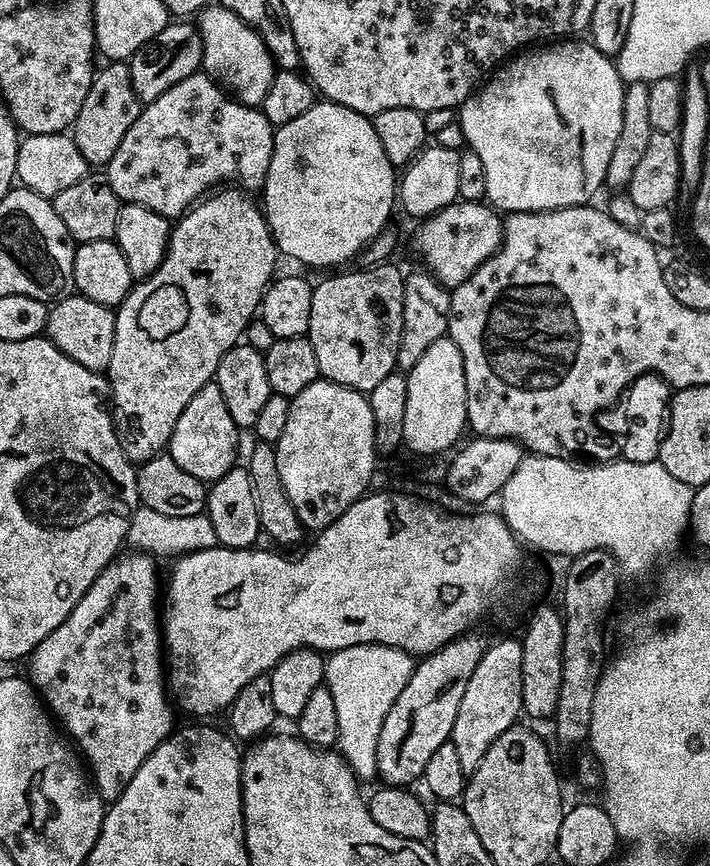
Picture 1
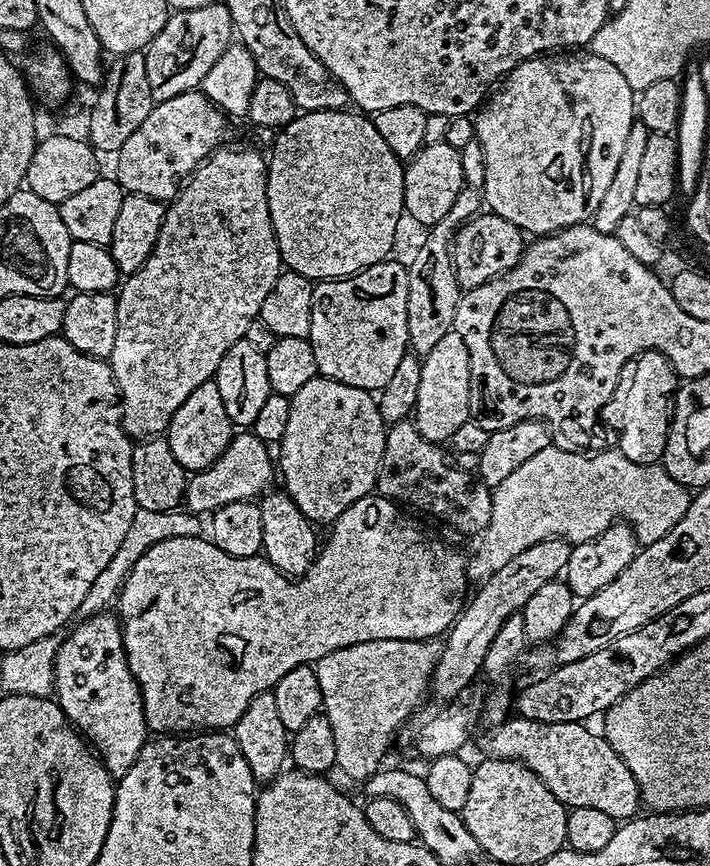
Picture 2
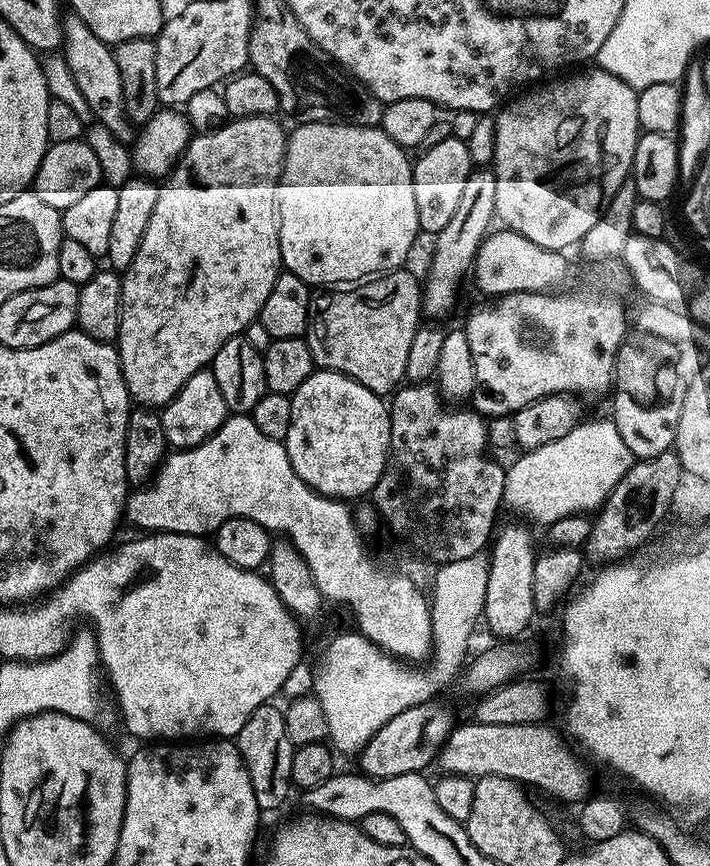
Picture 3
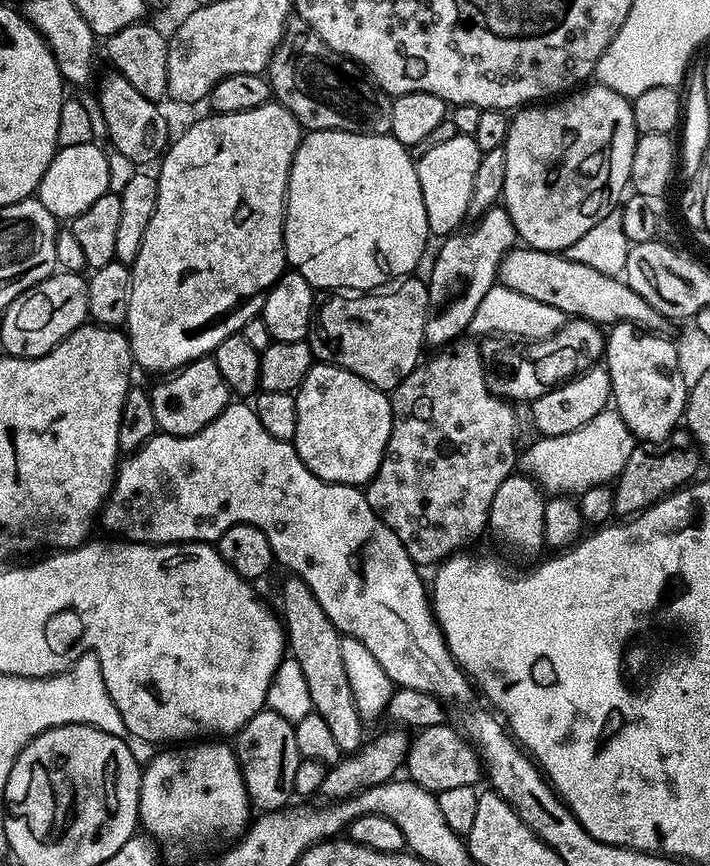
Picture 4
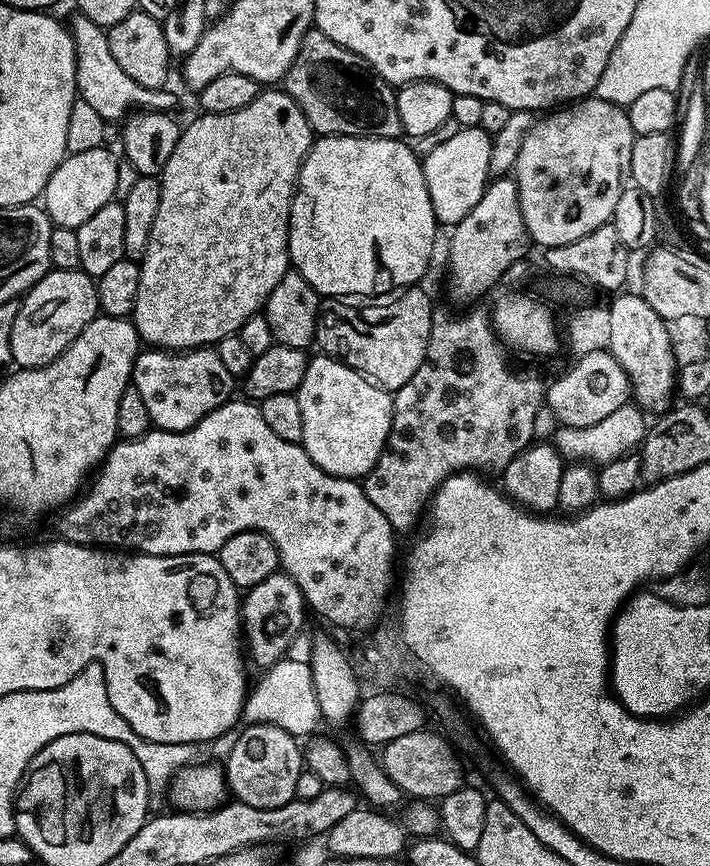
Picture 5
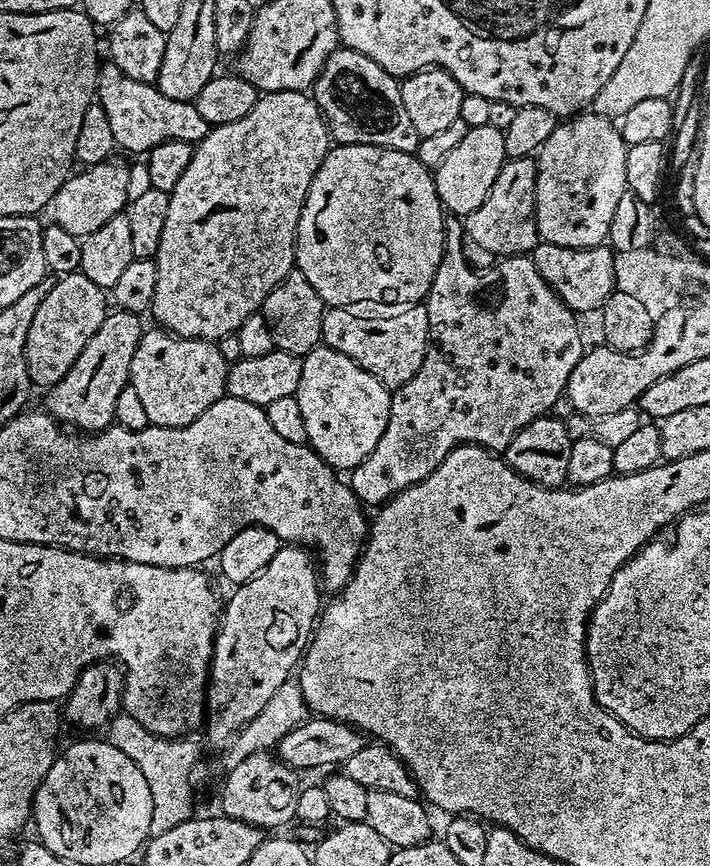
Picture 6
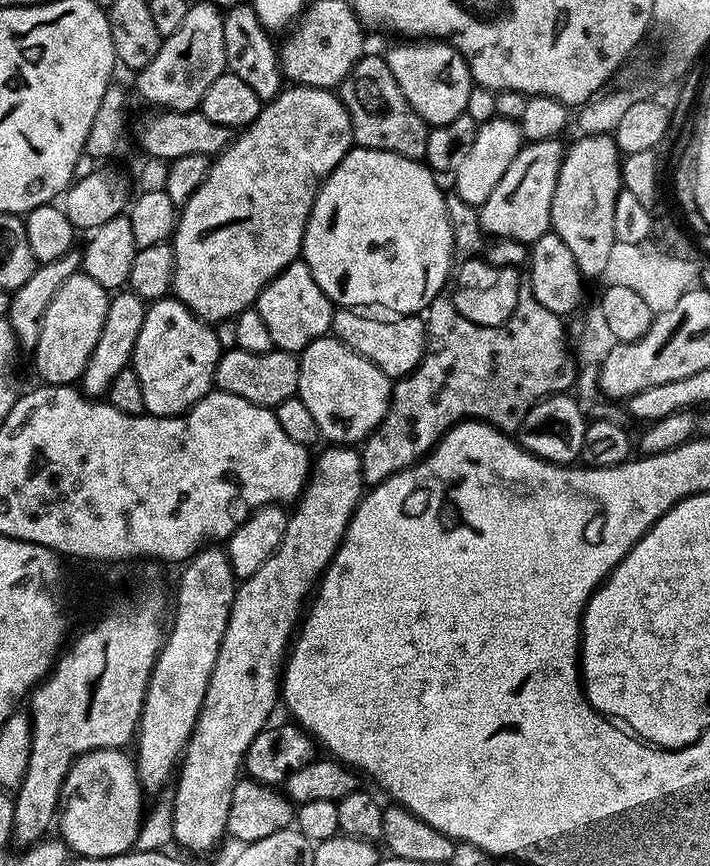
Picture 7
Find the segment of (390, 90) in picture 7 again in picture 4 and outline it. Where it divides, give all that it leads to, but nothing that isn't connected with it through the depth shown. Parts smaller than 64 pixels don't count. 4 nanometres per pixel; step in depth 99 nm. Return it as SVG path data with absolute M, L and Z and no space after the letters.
M289 19L284 37L274 50L266 69L275 103L286 106L301 129L321 132L338 130L354 134L386 136L390 133L393 97L381 90L375 80L348 56L338 54L318 38L306 21Z

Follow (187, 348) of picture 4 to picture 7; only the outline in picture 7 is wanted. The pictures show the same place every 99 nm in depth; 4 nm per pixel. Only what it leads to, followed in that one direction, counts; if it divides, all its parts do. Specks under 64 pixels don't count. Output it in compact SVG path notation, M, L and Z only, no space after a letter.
M288 86L285 87L278 95L272 100L267 101L261 107L258 118L249 124L247 128L237 131L232 137L232 141L229 142L226 147L219 152L219 154L209 163L208 173L206 178L202 182L202 186L198 186L198 190L194 190L194 194L185 202L184 205L179 209L178 215L176 217L176 230L172 233L172 239L170 241L172 249L174 250L174 278L172 279L172 292L174 293L175 299L180 300L185 304L185 306L190 309L193 314L200 320L206 320L209 322L219 322L221 320L230 320L235 318L239 312L245 312L247 308L253 307L256 300L260 297L260 291L269 284L272 279L278 275L282 270L286 270L286 266L297 263L298 257L301 255L302 249L304 247L304 231L308 225L308 219L312 213L312 207L316 201L316 195L319 194L321 186L324 184L324 179L338 166L338 162L342 162L342 158L346 153L349 152L354 147L354 141L352 138L352 123L350 122L350 114L346 110L346 106L340 101L339 95L335 91L329 90L327 88L305 88L303 86Z

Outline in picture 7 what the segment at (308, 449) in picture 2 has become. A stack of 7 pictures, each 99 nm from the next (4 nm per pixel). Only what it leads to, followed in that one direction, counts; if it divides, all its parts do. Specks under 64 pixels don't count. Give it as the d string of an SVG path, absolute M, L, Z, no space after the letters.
M329 334L310 342L299 353L300 373L296 391L310 409L321 437L332 446L356 446L368 439L388 413L393 381L374 362L362 358Z

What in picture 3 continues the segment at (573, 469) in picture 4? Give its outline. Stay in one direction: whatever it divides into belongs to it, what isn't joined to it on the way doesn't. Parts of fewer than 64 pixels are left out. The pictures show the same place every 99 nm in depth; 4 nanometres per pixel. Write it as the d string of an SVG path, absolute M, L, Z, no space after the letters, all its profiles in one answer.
M611 419L588 420L585 424L583 421L577 423L566 438L527 449L512 465L507 465L504 504L541 526L567 516L592 514L608 499L633 463L632 451L622 442Z

